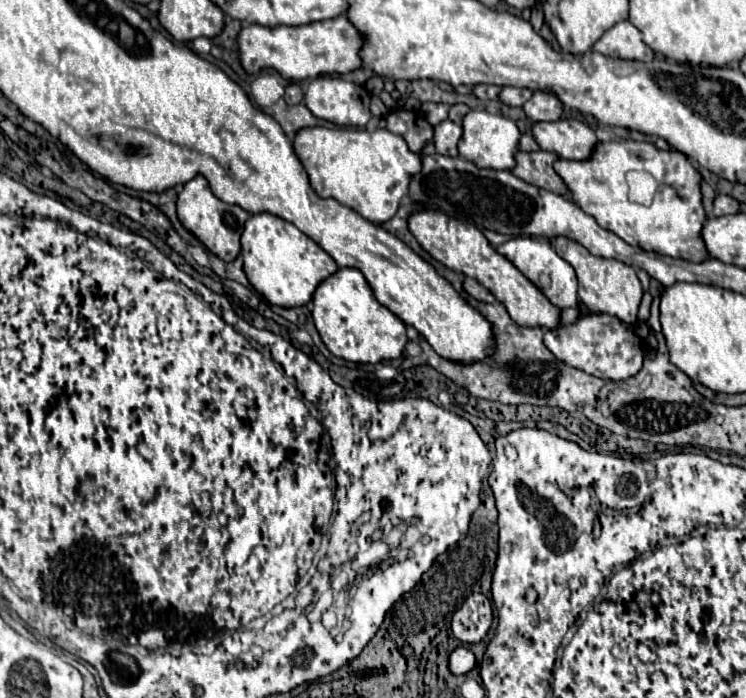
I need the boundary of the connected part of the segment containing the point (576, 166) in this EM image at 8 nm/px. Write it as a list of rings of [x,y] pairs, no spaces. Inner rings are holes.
[[[633,140],[599,142],[589,160],[583,160],[583,162],[557,160],[555,172],[565,180],[575,204],[579,204],[587,214],[591,214],[599,222],[601,228],[615,232],[627,244],[633,246],[637,242],[637,246],[647,252],[655,252],[655,254],[663,254],[663,256],[671,256],[671,258],[683,258],[687,262],[705,262],[709,258],[709,252],[707,252],[703,236],[701,236],[703,224],[707,220],[703,204],[701,204],[701,188],[699,188],[701,176],[691,166],[689,158],[683,156],[681,152],[665,152],[653,144],[633,142]],[[627,170],[647,170],[659,182],[659,188],[657,188],[657,194],[655,194],[651,206],[641,206],[641,204],[629,202],[629,198],[627,198],[629,188],[627,188],[627,180],[625,180]]]

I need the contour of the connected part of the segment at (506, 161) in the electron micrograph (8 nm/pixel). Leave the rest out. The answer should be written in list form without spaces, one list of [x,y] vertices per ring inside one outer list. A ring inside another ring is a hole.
[[[471,110],[463,118],[463,138],[459,142],[459,156],[463,156],[469,162],[475,162],[475,166],[479,168],[513,170],[515,154],[519,152],[519,138],[521,132],[513,120],[485,110]]]

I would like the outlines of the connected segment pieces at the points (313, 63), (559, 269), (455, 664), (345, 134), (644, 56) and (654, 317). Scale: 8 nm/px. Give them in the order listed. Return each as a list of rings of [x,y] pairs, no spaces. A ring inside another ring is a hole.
[[[347,16],[333,20],[313,22],[307,26],[259,26],[251,24],[239,32],[237,44],[241,52],[241,64],[247,74],[255,74],[261,68],[275,68],[285,80],[307,80],[319,74],[347,74],[363,66],[359,50],[367,42],[365,34],[355,30]]]
[[[519,236],[519,238],[511,238],[509,242],[497,246],[497,252],[503,254],[505,258],[509,258],[523,272],[523,276],[529,278],[549,298],[549,302],[553,306],[563,310],[563,308],[573,308],[573,306],[579,304],[575,270],[573,270],[571,264],[567,264],[563,258],[557,256],[557,252],[551,248],[549,240]]]
[[[457,646],[451,654],[449,654],[449,670],[455,676],[465,676],[467,672],[471,672],[475,666],[475,656],[469,648],[465,646]]]
[[[354,127],[303,128],[297,132],[293,148],[321,198],[333,198],[373,224],[383,224],[397,214],[411,178],[421,170],[421,154],[411,152],[401,136],[385,128],[375,132]]]
[[[623,20],[615,24],[611,30],[607,30],[593,44],[593,52],[625,60],[641,60],[641,62],[655,60],[655,52],[643,42],[641,32],[629,20]]]
[[[655,297],[652,301],[651,309],[650,309],[650,317],[647,321],[648,325],[651,329],[655,332],[661,332],[661,324],[659,320],[659,304],[660,304],[660,297]]]

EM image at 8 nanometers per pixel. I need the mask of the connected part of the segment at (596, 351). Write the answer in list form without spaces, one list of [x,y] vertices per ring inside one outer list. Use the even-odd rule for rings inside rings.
[[[579,304],[579,318],[573,324],[545,330],[543,342],[561,362],[597,378],[627,380],[643,368],[645,348],[643,340],[635,334],[635,326],[609,314],[595,314],[583,304]]]

